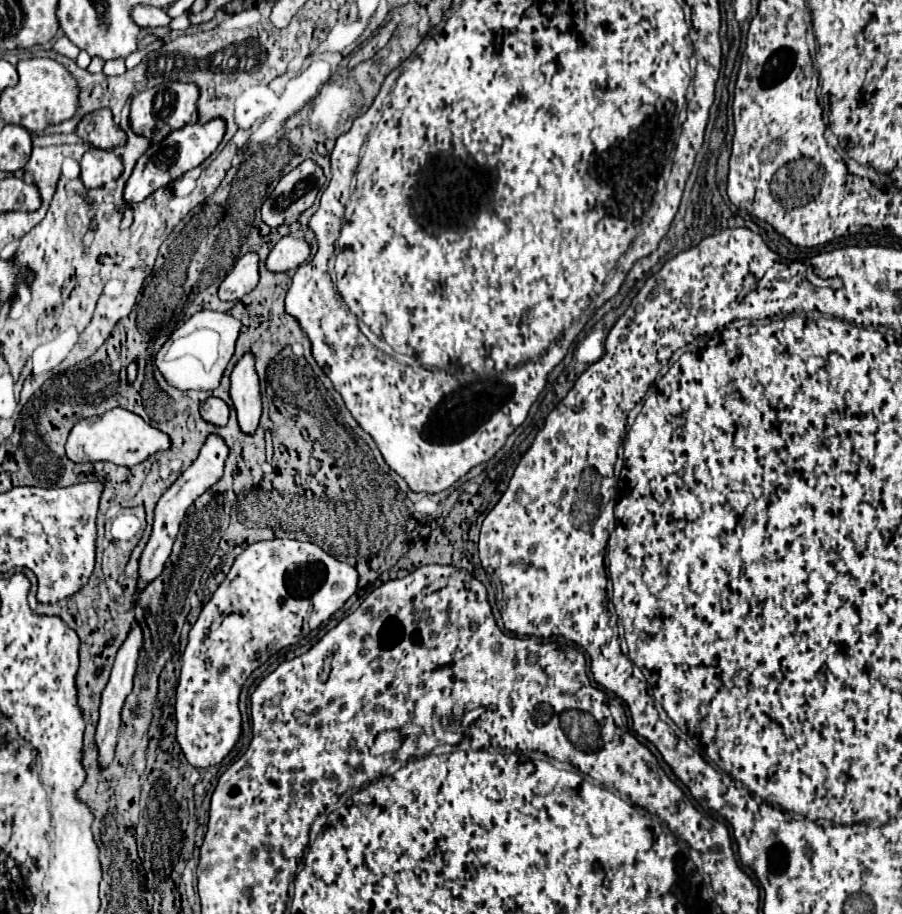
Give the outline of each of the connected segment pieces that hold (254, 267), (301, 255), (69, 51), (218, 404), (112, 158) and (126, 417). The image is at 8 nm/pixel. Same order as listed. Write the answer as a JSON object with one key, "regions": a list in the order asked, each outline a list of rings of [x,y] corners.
{"regions":[[[[255,252],[245,254],[233,268],[233,272],[221,282],[221,300],[241,300],[259,282],[259,256]]],[[[285,236],[281,238],[267,258],[267,268],[271,272],[287,272],[299,268],[311,254],[311,246],[303,236]]],[[[67,36],[59,38],[59,40],[53,44],[53,50],[55,50],[57,54],[63,54],[63,56],[71,58],[71,60],[75,60],[77,54],[79,54],[79,48],[77,48],[77,46],[67,38]]],[[[211,396],[209,400],[205,400],[205,404],[201,404],[201,416],[211,424],[223,426],[229,420],[229,404],[223,402],[221,398]]],[[[89,148],[81,158],[81,182],[85,188],[99,188],[113,182],[123,172],[121,158],[111,150]]],[[[113,408],[101,416],[85,418],[77,426],[73,426],[67,438],[67,458],[77,464],[103,460],[119,466],[135,466],[147,460],[151,454],[167,450],[169,446],[169,436],[165,436],[165,432],[153,428],[141,416],[125,408]]]]}

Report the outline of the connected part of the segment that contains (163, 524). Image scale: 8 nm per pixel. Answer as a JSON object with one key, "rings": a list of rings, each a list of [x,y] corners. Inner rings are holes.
{"rings":[[[209,434],[205,444],[201,446],[201,452],[199,452],[199,458],[177,478],[177,482],[159,498],[157,502],[157,508],[155,508],[155,524],[153,524],[153,532],[151,532],[151,538],[143,550],[143,556],[141,556],[141,564],[139,564],[139,586],[143,588],[147,582],[151,582],[153,578],[157,578],[165,566],[165,560],[169,558],[171,554],[171,546],[175,542],[175,536],[177,536],[177,530],[179,530],[179,524],[181,520],[185,518],[185,512],[187,508],[203,494],[207,492],[213,484],[217,484],[217,480],[221,480],[221,472],[225,468],[225,460],[229,456],[229,446],[225,444],[225,440],[221,440],[219,434]]]}

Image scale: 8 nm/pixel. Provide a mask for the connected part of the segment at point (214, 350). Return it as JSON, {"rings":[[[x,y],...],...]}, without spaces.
{"rings":[[[201,310],[193,314],[171,338],[163,344],[157,354],[157,368],[165,380],[179,390],[215,390],[221,376],[235,352],[235,340],[239,336],[241,322],[225,312]]]}

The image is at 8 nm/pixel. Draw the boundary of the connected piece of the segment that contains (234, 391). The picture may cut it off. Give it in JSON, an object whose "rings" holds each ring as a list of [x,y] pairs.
{"rings":[[[251,352],[243,354],[231,372],[231,400],[235,404],[241,430],[245,434],[253,434],[261,418],[261,390]]]}

